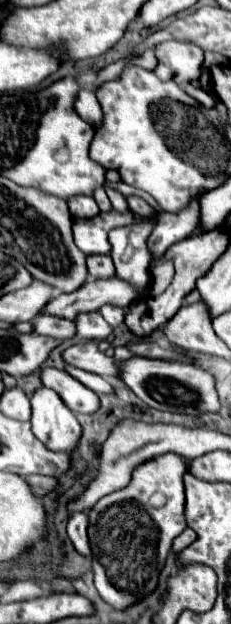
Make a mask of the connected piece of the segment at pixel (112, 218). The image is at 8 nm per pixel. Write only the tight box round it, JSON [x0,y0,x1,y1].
[73,212,141,254]

